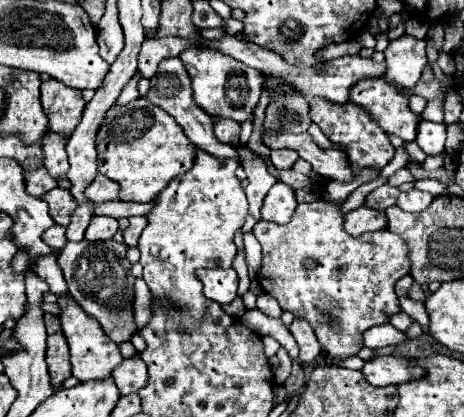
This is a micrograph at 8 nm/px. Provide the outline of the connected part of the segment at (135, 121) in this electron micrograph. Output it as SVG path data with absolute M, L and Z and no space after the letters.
M144 97L124 107L114 105L100 125L96 145L98 171L120 185L120 199L142 203L156 199L168 187L168 181L190 171L198 153L198 147L188 141L180 125Z

